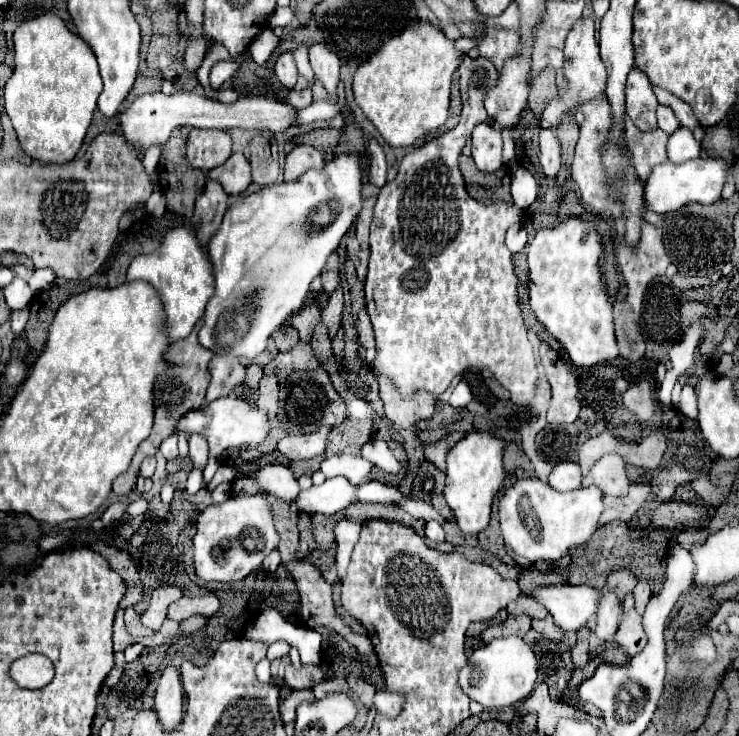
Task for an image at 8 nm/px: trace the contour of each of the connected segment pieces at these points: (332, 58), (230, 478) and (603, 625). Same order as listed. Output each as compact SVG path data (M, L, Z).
M316 43L310 47L310 65L314 69L316 79L326 87L330 95L334 95L340 79L340 59L324 45Z
M221 464L214 475L214 479L212 479L212 483L208 485L208 489L212 491L212 489L214 489L214 487L217 487L219 484L232 483L240 475L240 471L234 465Z
M607 591L598 611L595 634L602 641L612 641L619 625L620 616L621 609L617 594Z

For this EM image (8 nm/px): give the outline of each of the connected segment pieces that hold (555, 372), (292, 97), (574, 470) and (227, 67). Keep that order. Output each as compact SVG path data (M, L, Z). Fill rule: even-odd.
M542 341L540 359L544 373L552 385L552 401L548 409L548 423L574 423L578 419L580 401L578 401L578 383L568 367L558 367L558 353Z
M304 89L304 91L290 91L288 95L288 103L292 103L296 109L304 109L312 103L312 91Z
M560 461L548 475L548 485L556 491L572 491L580 487L580 465L574 461Z
M218 61L212 69L210 69L210 89L218 91L224 83L224 77L232 77L238 71L238 63L226 63L226 61Z

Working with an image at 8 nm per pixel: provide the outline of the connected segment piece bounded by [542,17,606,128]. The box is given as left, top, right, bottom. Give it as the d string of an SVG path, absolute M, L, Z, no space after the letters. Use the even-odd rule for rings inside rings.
M582 17L580 21L576 21L572 31L568 33L566 47L564 47L564 75L570 85L568 93L564 97L554 98L542 114L542 119L555 128L567 113L575 112L578 103L584 103L584 101L596 97L606 87L606 69L600 59L600 53L598 53L598 41L594 37L594 21L588 17Z

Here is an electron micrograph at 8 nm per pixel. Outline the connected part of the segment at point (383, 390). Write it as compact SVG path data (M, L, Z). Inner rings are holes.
M386 379L380 381L380 399L384 401L386 417L392 423L396 423L404 429L412 429L412 431L418 429L420 421L430 419L436 409L436 399L432 393L420 391L412 399L404 401L396 395L396 389Z

